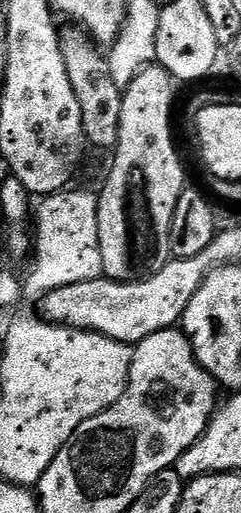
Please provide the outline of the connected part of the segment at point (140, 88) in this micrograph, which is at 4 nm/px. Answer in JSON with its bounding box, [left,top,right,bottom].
[99,67,185,283]

